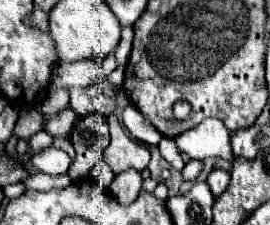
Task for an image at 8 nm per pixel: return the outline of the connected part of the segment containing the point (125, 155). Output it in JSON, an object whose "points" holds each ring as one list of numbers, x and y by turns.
{"points":[[111,114,107,120,111,128,111,144,103,150,101,160,113,170,113,174,121,174,127,168,145,170,151,160,149,150,127,138,123,128,119,126,117,114]]}

